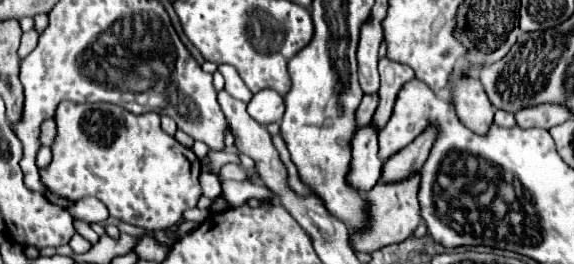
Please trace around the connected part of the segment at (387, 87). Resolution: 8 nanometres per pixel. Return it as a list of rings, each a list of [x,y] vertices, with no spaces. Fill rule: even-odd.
[[[385,57],[385,59],[379,61],[379,75],[381,75],[379,107],[377,107],[375,115],[373,115],[373,123],[375,123],[377,131],[381,131],[387,125],[399,89],[403,87],[403,83],[407,83],[409,79],[415,77],[415,71],[409,65],[401,65],[401,63],[389,61]]]

